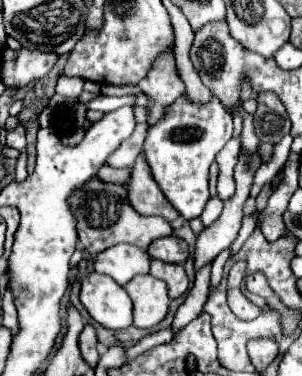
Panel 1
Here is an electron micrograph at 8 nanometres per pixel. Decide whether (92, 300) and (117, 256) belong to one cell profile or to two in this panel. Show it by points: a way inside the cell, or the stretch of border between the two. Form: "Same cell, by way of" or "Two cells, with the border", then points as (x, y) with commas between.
Two cells, with the border (92, 270), (98, 272), (99, 274), (106, 274), (107, 276), (111, 276), (111, 278), (115, 282), (117, 282), (117, 284), (124, 286)

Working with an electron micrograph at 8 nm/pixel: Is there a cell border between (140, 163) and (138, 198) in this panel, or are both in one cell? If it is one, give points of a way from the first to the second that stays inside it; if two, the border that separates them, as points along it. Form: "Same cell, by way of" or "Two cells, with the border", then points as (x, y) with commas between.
Same cell, by way of (139, 181)

